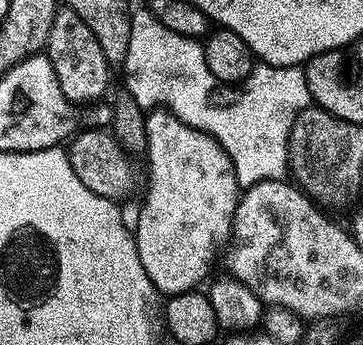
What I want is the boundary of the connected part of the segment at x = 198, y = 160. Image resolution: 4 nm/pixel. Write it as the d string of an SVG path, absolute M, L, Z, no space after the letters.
M164 108L154 109L147 119L149 187L145 190L145 207L137 214L135 237L143 272L147 272L154 291L158 295L172 296L198 289L202 285L200 282L210 277L209 269L217 258L217 246L224 247L233 232L239 187L231 156L227 156L210 134L191 128Z

